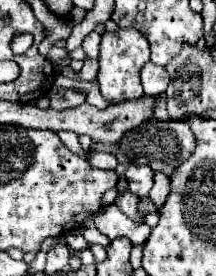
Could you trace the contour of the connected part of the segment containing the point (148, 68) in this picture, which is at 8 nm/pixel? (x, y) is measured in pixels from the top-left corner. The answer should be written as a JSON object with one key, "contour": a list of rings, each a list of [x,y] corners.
{"contour":[[[148,61],[142,67],[142,85],[146,95],[162,95],[170,83],[166,67],[158,67],[152,61]]]}

